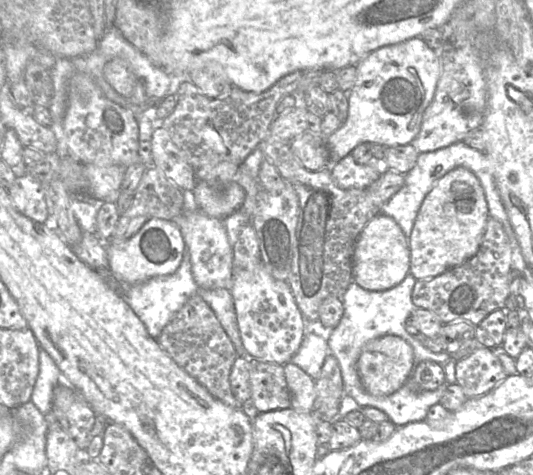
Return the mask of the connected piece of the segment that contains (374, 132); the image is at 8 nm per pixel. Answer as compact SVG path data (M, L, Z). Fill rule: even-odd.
M421 37L379 48L355 66L358 75L348 96L347 119L338 130L325 139L331 163L340 161L351 154L356 146L365 142L384 147L410 144L420 132L424 113L434 97L441 76L438 52L430 48Z

